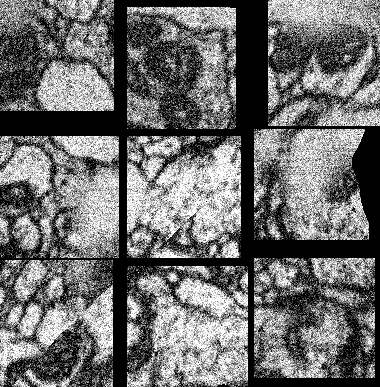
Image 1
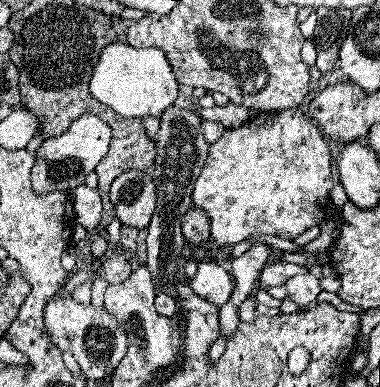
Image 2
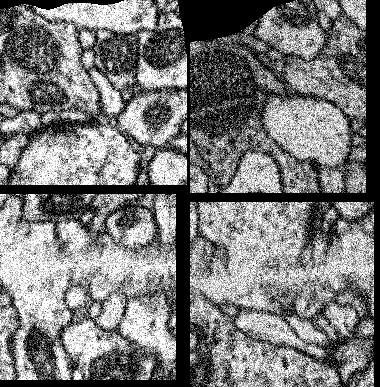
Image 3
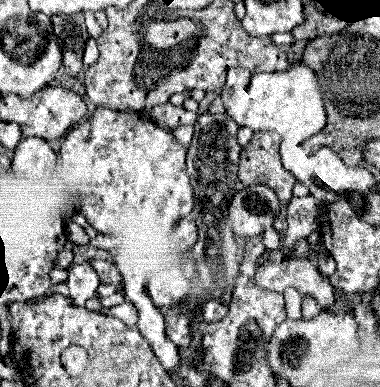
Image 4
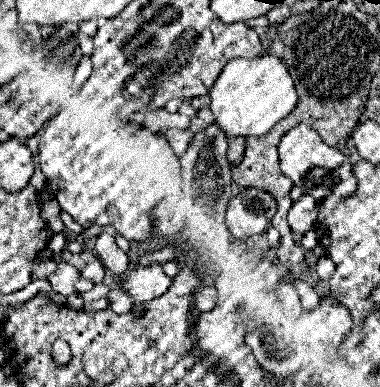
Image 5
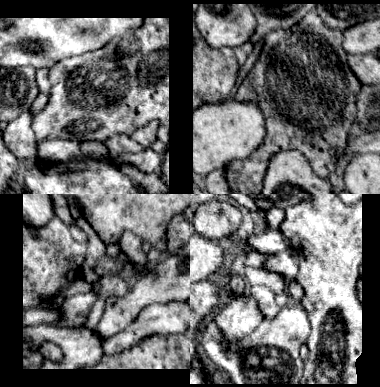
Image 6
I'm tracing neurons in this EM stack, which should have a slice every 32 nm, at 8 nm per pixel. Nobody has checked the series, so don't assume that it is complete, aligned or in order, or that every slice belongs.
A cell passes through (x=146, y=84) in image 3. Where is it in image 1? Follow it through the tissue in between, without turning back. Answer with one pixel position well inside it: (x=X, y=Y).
(x=340, y=60)

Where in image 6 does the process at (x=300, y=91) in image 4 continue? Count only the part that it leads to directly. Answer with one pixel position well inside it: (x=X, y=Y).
(x=219, y=133)

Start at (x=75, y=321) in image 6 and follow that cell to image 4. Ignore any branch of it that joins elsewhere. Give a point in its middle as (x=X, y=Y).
(x=81, y=283)

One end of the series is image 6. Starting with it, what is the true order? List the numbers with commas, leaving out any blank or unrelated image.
6, 3, 1, 5, 2, 4

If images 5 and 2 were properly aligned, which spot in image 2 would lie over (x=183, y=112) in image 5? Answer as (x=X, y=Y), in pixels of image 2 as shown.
(x=209, y=104)

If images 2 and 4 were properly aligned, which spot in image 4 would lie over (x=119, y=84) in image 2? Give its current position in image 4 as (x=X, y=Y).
(x=294, y=115)

